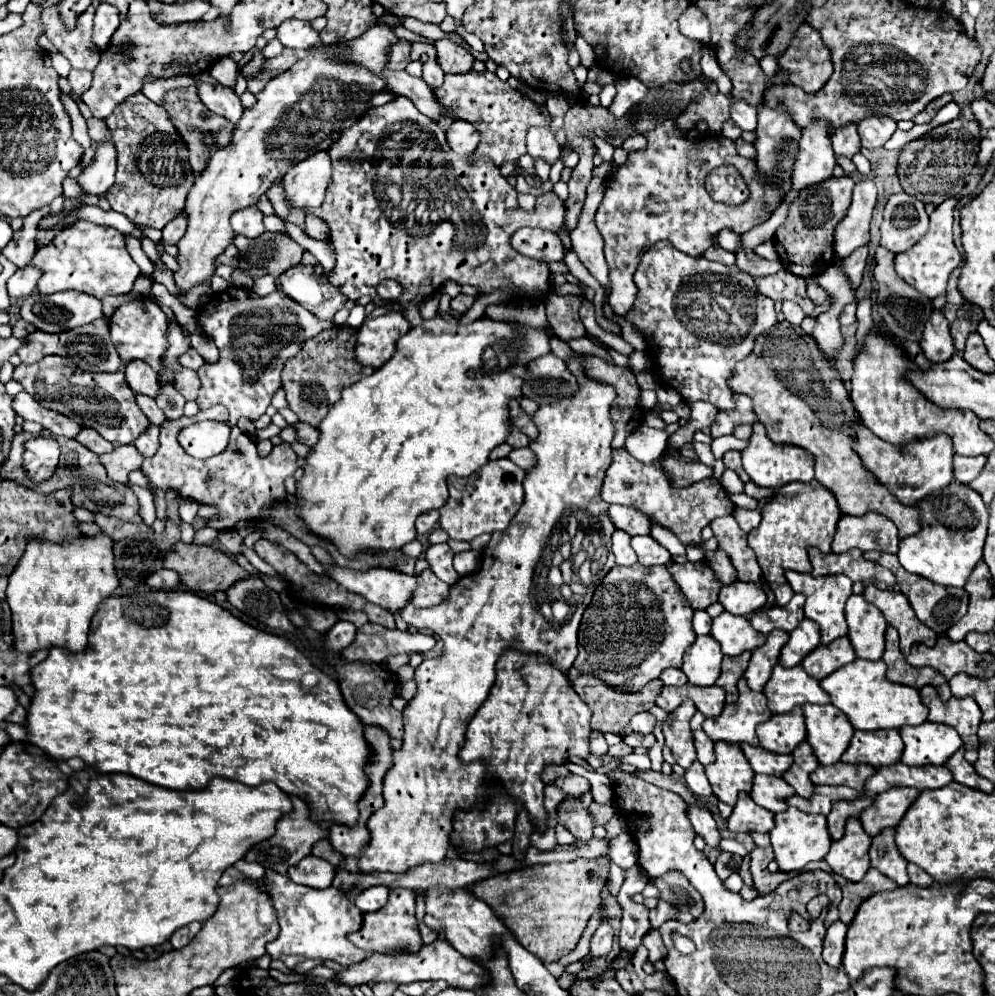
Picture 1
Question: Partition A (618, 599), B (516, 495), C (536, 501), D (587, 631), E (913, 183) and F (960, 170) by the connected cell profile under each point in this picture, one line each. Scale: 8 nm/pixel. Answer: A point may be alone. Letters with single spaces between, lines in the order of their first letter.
A D
B
C
E F

